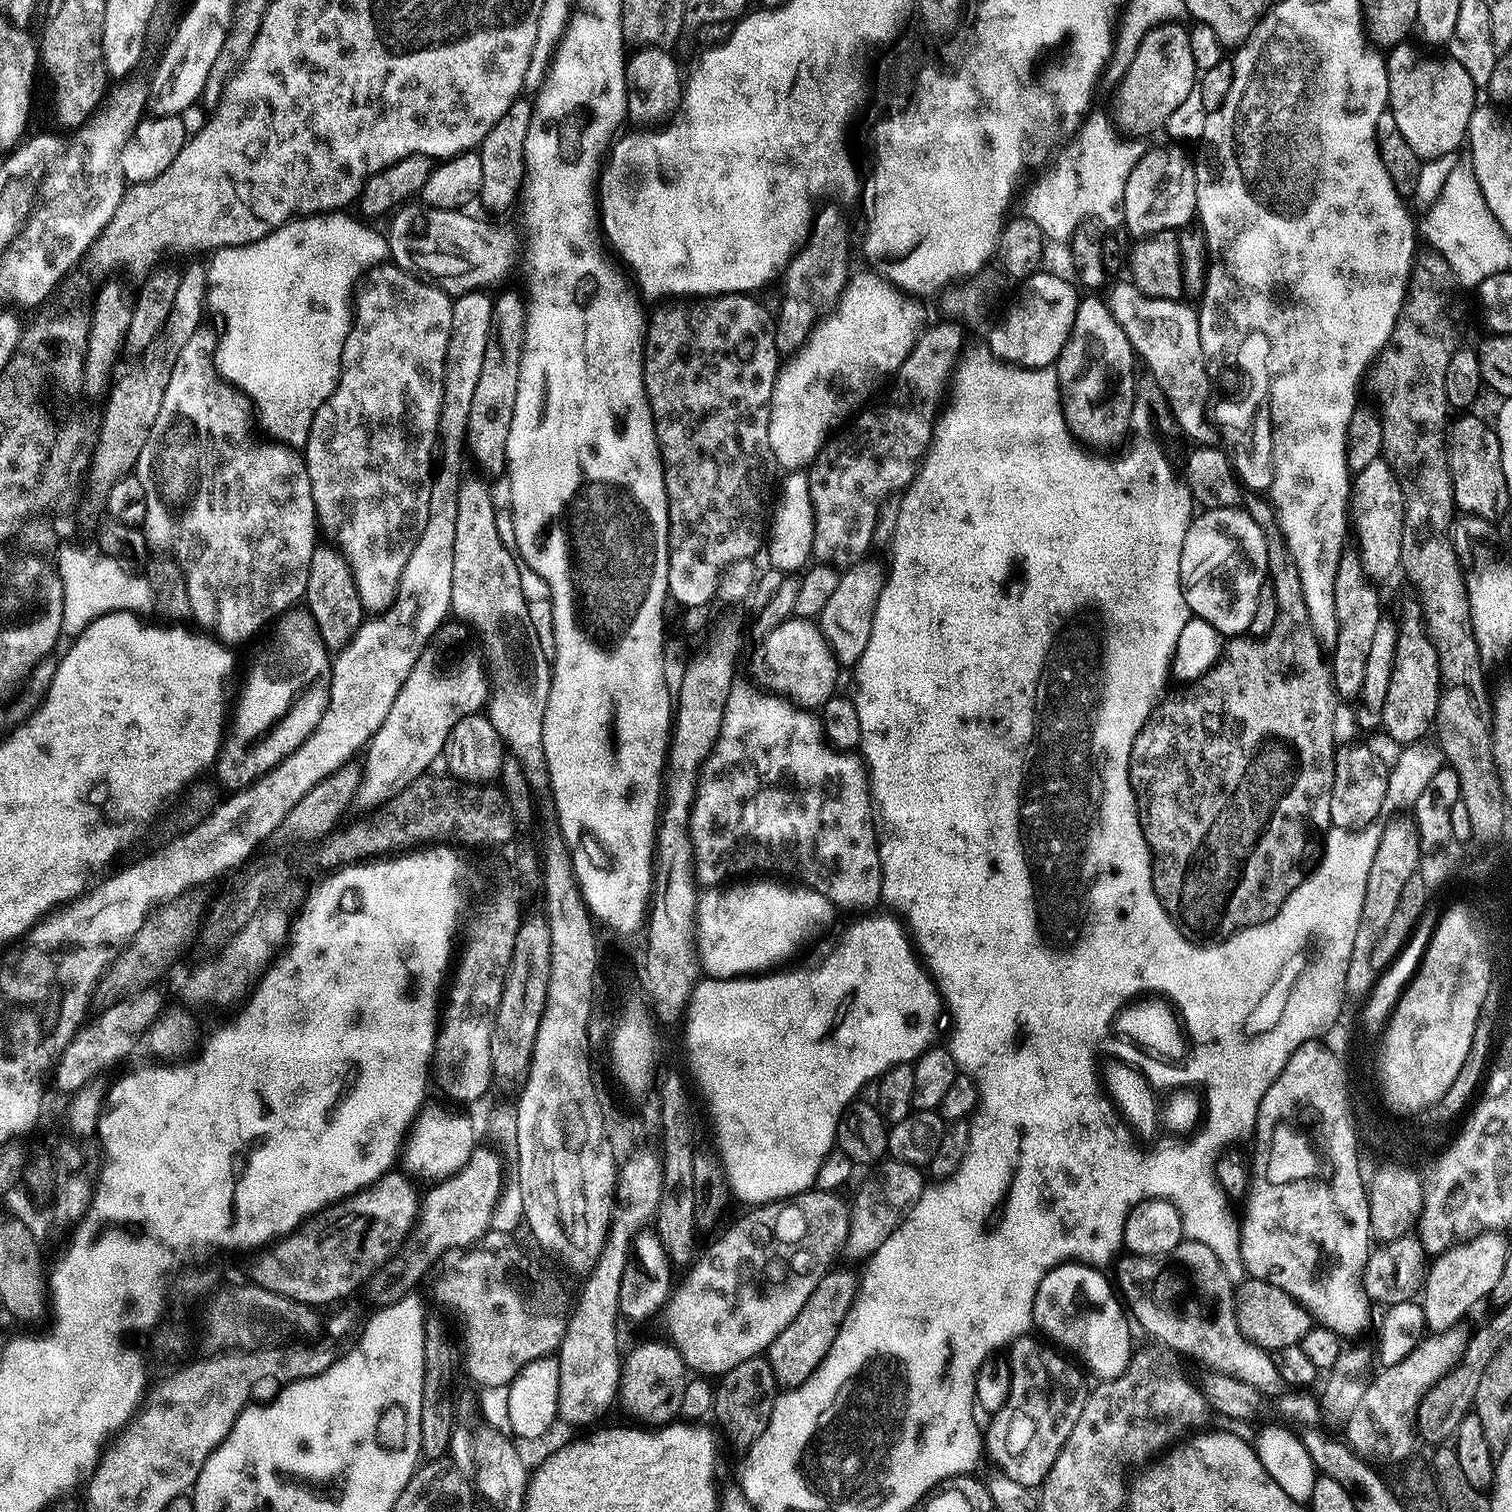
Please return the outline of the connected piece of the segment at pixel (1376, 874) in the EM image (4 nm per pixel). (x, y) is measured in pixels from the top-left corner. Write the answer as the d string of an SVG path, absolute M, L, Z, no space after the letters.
M1404 828L1383 829L1374 854L1374 862L1370 862L1370 878L1366 878L1366 898L1362 898L1362 914L1358 918L1358 930L1354 934L1354 948L1350 950L1350 966L1346 970L1344 991L1349 997L1367 997L1373 984L1378 979L1378 970L1372 964L1374 946L1378 946L1378 938L1386 934L1390 926L1390 918L1394 918L1394 910L1398 910L1398 898L1402 898L1402 890L1410 878L1418 872L1418 844Z

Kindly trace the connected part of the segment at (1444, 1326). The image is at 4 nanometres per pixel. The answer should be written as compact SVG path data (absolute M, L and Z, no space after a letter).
M1496 1234L1475 1237L1472 1241L1462 1242L1435 1257L1432 1265L1426 1268L1422 1280L1422 1307L1424 1326L1429 1333L1451 1332L1459 1320L1475 1306L1479 1300L1491 1297L1498 1277L1502 1275L1502 1265L1506 1258L1509 1241Z

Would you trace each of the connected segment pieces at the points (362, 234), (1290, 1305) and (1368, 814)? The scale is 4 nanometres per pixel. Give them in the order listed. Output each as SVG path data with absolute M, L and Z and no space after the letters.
M347 211L322 212L315 216L293 218L281 228L270 233L253 244L243 244L233 248L217 248L211 253L212 264L207 265L208 269L208 303L207 307L212 308L220 315L224 323L224 329L216 340L216 356L214 355L214 368L221 381L229 380L236 388L241 388L250 399L256 403L256 412L260 415L260 424L276 440L281 440L289 449L303 449L304 443L308 440L308 431L312 425L314 414L330 398L330 394L336 389L336 383L340 377L340 363L342 362L342 346L348 337L348 330L351 327L350 295L354 287L361 279L363 273L377 264L383 264L389 259L388 242L383 235L375 232L375 227L361 224L360 226L352 217L347 216Z
M1245 1279L1239 1285L1236 1297L1236 1321L1241 1334L1264 1351L1274 1354L1282 1349L1297 1347L1301 1338L1314 1326L1309 1312L1272 1283Z
M1341 743L1334 758L1334 790L1330 790L1330 806L1326 816L1332 819L1336 830L1355 830L1375 824L1381 818L1380 811L1386 808L1388 778L1386 764L1379 760L1364 744Z

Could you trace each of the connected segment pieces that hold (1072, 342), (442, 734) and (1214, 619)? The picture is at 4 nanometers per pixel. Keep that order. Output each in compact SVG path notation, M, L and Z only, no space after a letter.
M1081 299L1076 306L1074 324L1068 341L1055 362L1055 370L1060 379L1060 400L1064 403L1064 417L1073 436L1085 446L1110 444L1114 440L1123 441L1129 435L1132 423L1132 407L1138 395L1136 389L1136 364L1138 357L1133 352L1122 326L1108 311L1103 299Z
M445 622L428 640L427 646L418 654L418 662L410 670L406 682L402 682L402 690L398 690L398 698L394 698L394 706L390 706L390 714L386 714L386 722L378 726L363 753L362 767L364 781L360 784L359 803L375 806L398 794L410 782L414 782L429 771L432 760L439 761L444 751L447 736L467 715L479 713L488 703L490 697L490 677L486 671L485 661L481 653L464 652L464 632L466 628L460 622Z
M1240 506L1209 508L1193 515L1186 542L1182 542L1180 585L1195 619L1210 622L1224 638L1247 633L1258 606L1259 591L1267 579L1266 540L1247 510Z

